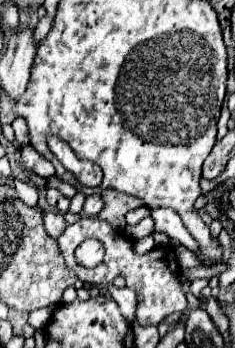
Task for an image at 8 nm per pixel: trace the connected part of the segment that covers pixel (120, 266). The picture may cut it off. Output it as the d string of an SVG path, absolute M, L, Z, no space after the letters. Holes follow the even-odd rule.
M84 217L80 219L78 223L74 225L68 225L66 231L58 237L58 245L60 245L60 251L62 251L62 257L66 259L68 267L76 271L78 279L82 283L94 283L94 285L110 285L112 279L116 275L122 275L126 279L126 285L130 289L134 289L138 295L142 295L142 301L138 303L138 311L136 311L136 319L140 325L158 325L160 321L164 321L168 315L172 313L182 313L188 305L186 295L182 291L182 283L180 283L180 277L178 277L178 267L176 263L168 265L168 261L172 259L174 261L174 251L172 249L160 249L162 251L162 259L154 259L152 257L152 251L148 251L146 255L136 255L132 253L132 241L122 237L122 233L116 233L112 231L112 225L108 221L102 221L98 217ZM88 237L94 237L98 241L104 243L104 249L106 249L106 255L104 255L104 261L94 267L94 269L88 269L88 271L80 271L76 265L76 257L74 257L74 251L76 247L88 239Z

